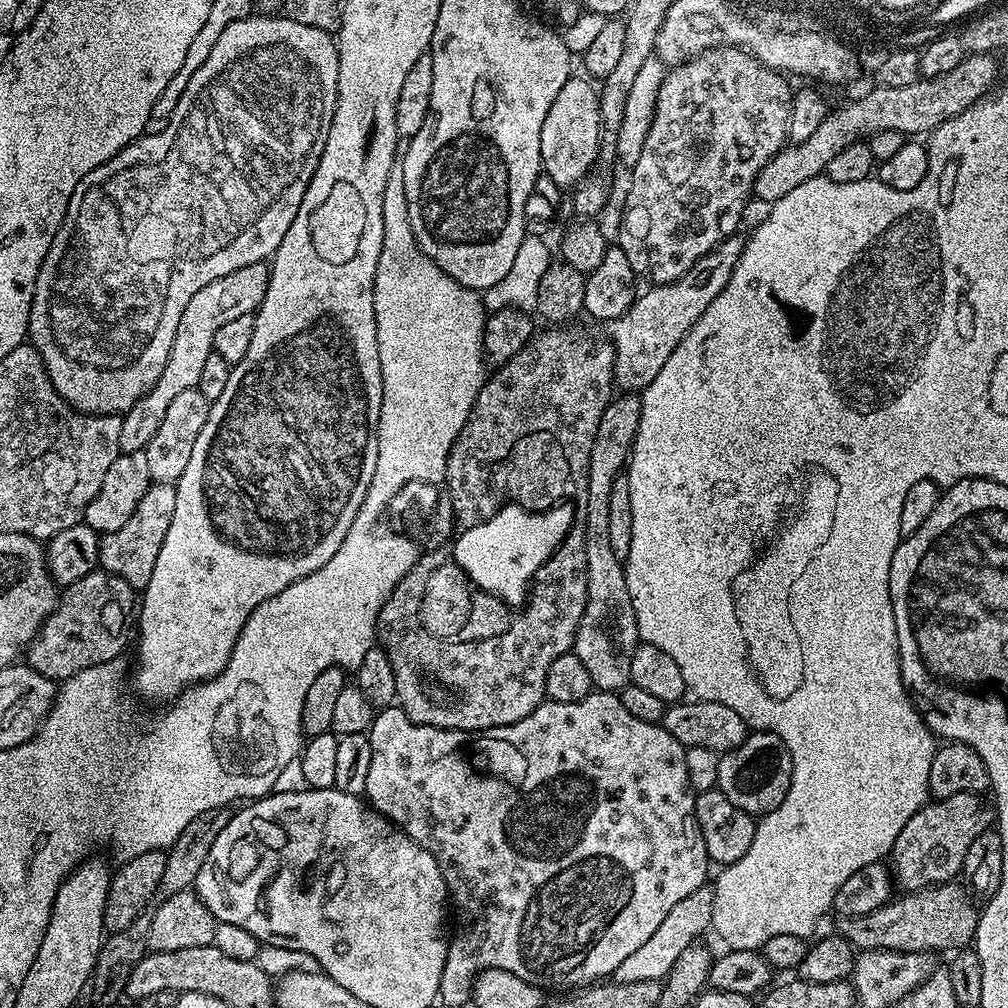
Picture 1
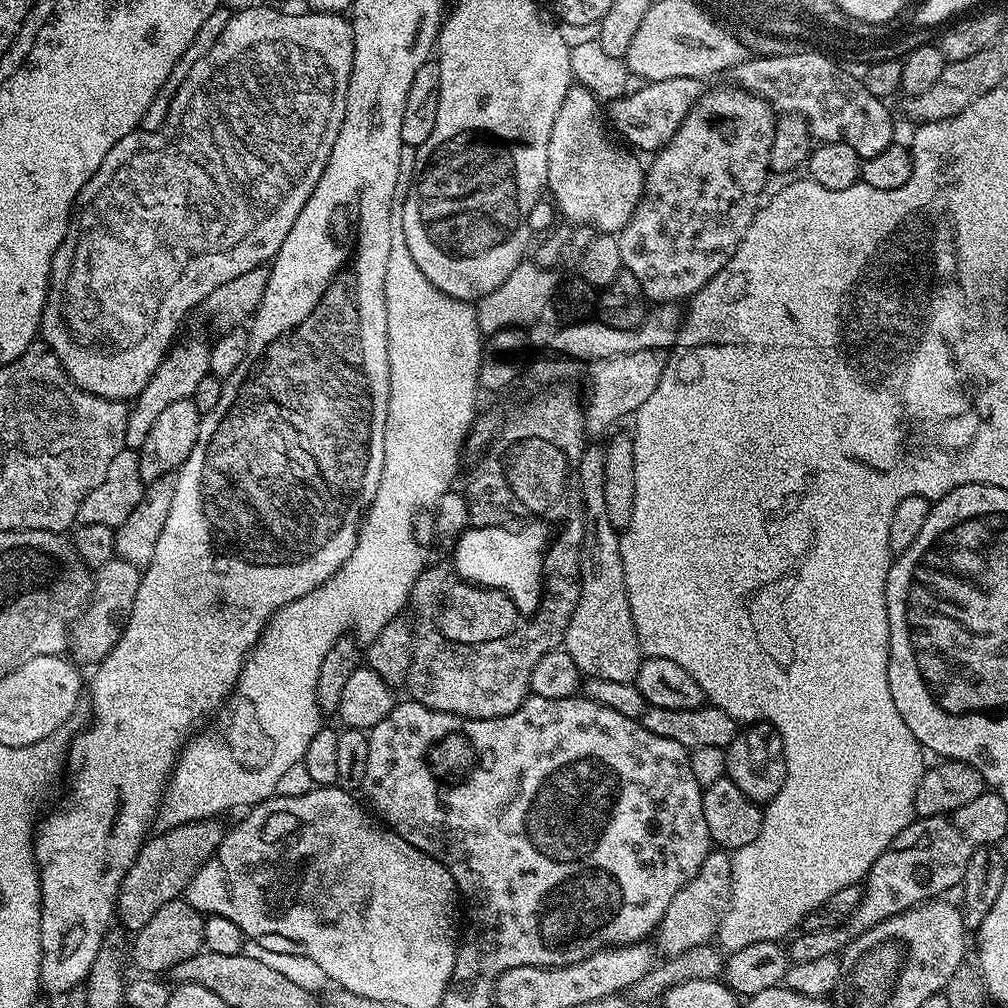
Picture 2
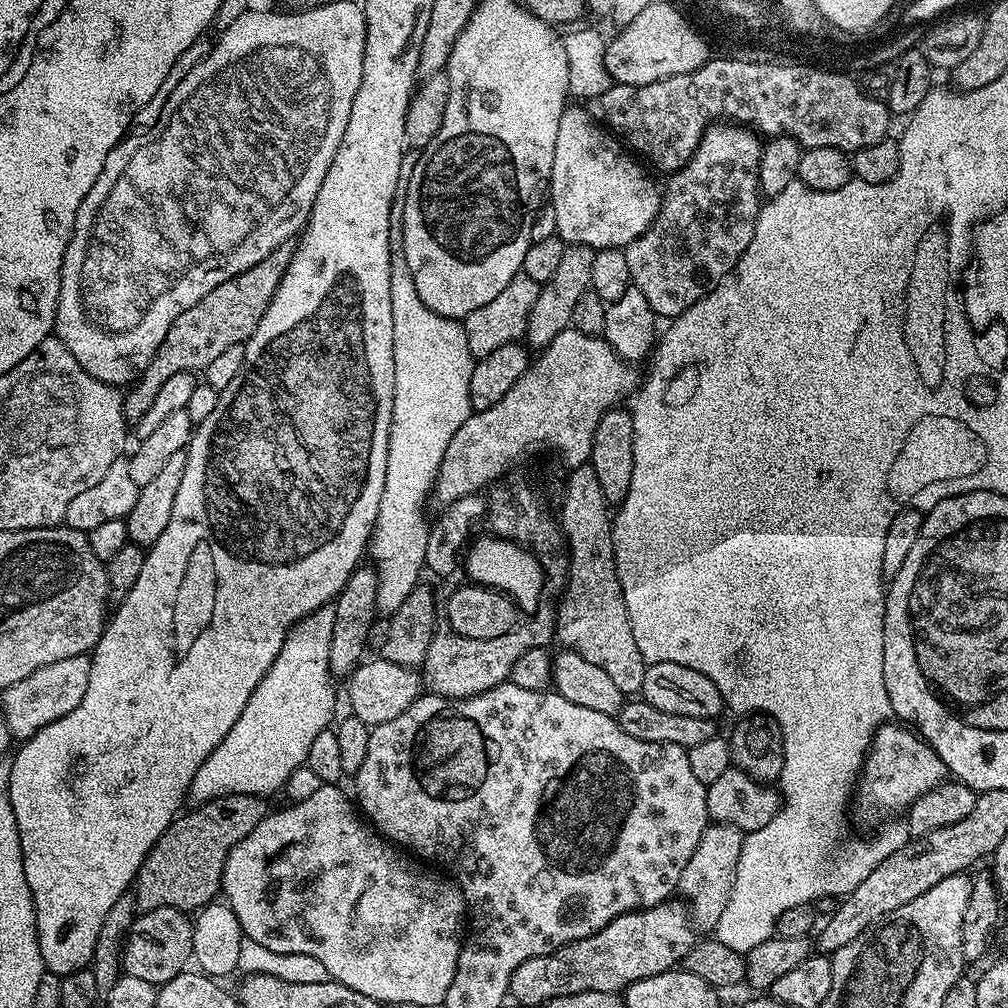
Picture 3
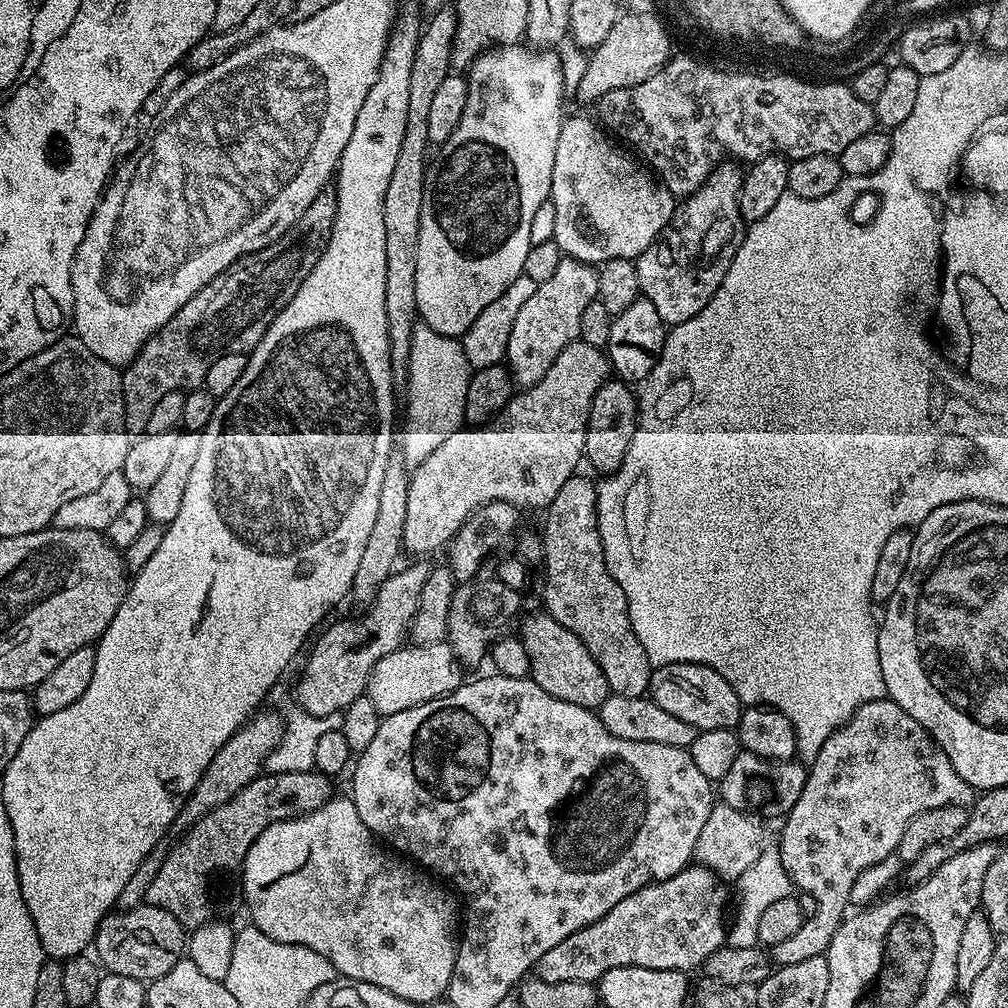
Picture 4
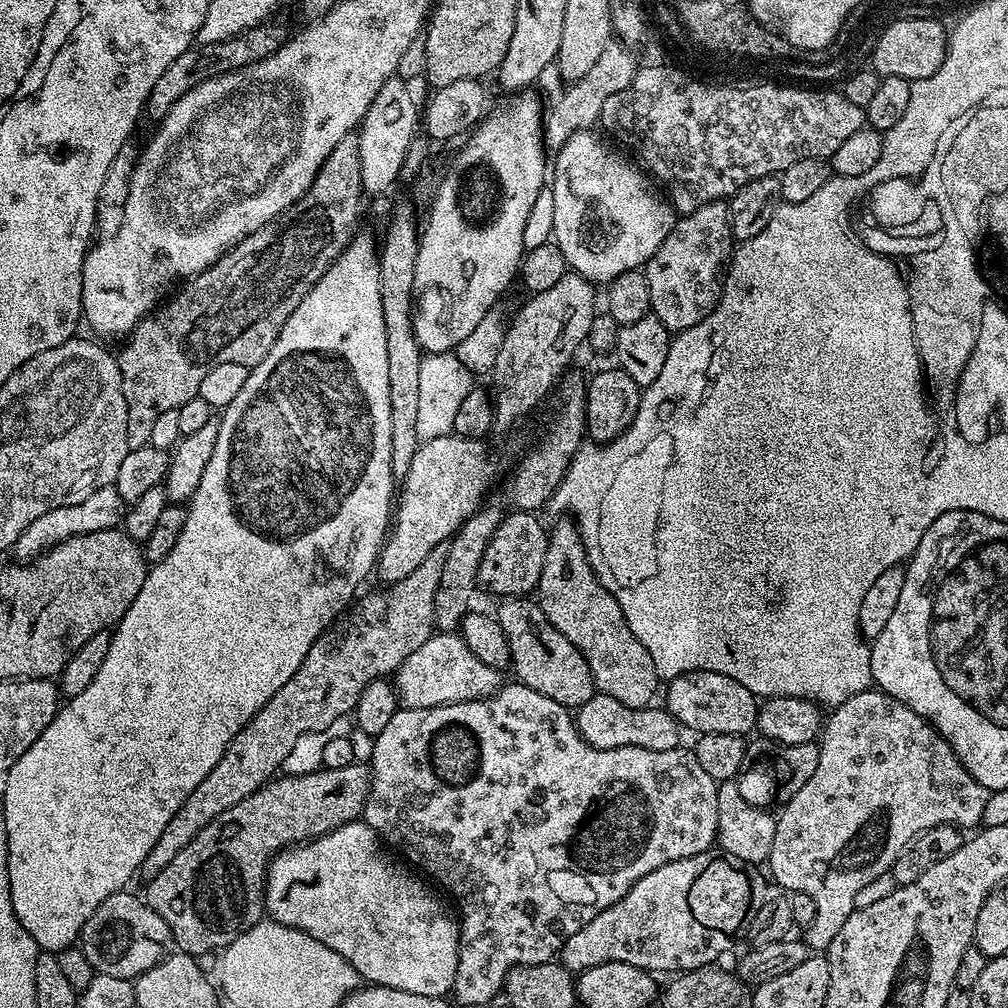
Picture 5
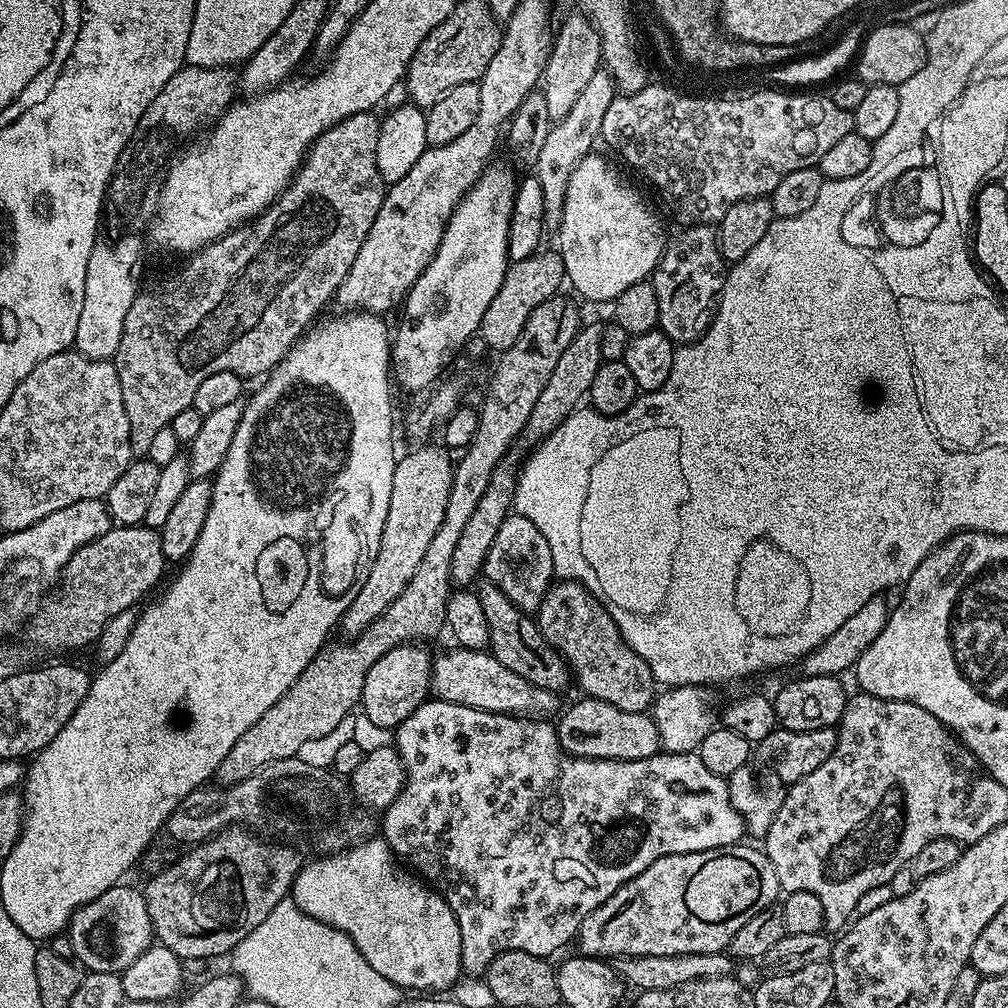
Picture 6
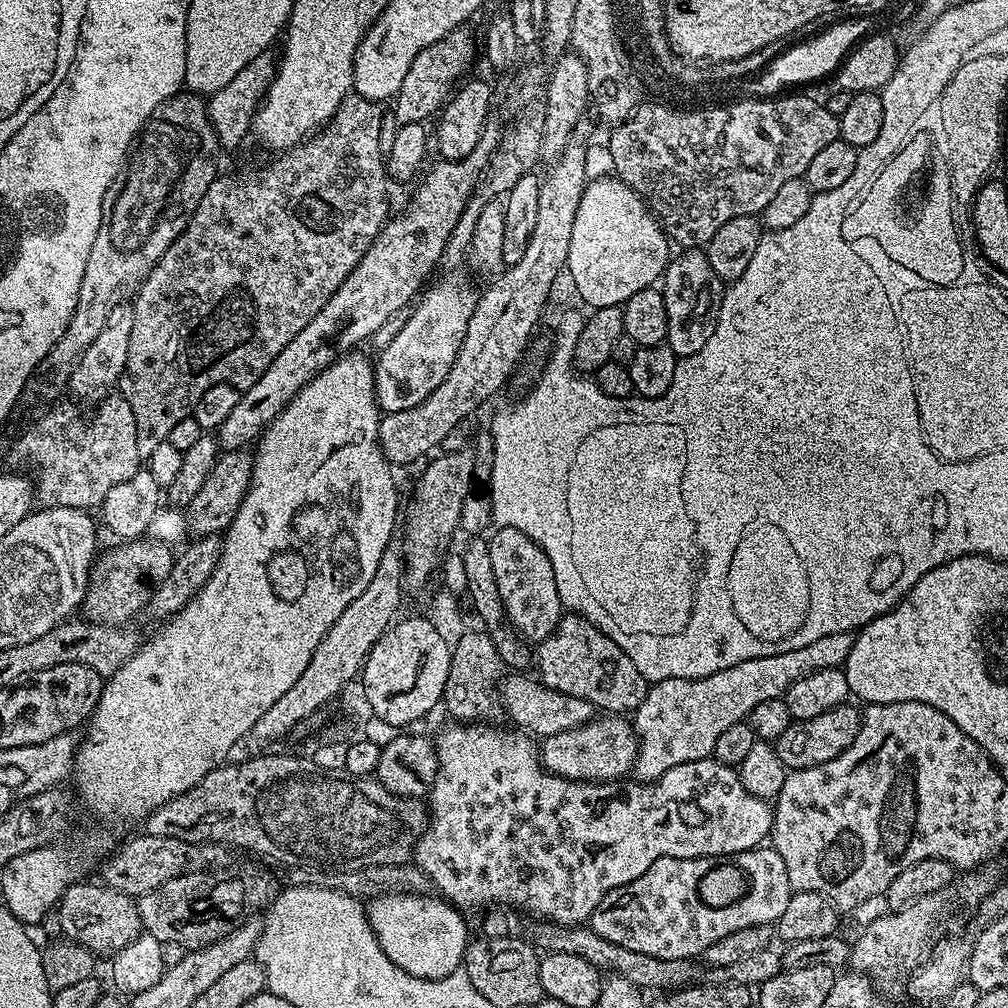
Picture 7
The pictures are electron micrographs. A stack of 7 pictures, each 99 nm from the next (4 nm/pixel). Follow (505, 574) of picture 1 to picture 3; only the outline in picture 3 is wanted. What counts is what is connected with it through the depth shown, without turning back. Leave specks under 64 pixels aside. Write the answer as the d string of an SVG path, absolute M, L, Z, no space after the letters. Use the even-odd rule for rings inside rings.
M495 536L487 537L476 543L473 541L467 549L464 567L466 566L472 578L470 580L507 594L521 613L532 615L540 607L544 598L544 571L538 559L532 552L513 541Z

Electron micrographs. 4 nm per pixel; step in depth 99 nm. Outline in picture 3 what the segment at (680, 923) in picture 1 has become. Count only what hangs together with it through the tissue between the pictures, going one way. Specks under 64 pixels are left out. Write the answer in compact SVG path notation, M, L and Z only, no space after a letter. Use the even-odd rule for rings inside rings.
M709 823L694 854L690 854L690 862L686 862L686 870L682 870L678 892L690 905L692 923L701 933L708 934L716 929L718 918L722 918L722 910L726 910L730 902L732 878L736 875L743 845L744 836L734 826Z

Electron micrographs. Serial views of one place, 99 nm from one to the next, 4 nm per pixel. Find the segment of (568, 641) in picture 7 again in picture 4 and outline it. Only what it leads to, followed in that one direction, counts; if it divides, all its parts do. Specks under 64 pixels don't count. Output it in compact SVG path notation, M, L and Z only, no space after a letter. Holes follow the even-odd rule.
M583 474L566 478L562 490L554 494L554 502L550 502L543 513L542 608L562 622L566 630L582 638L586 650L594 654L594 662L602 666L602 674L606 674L606 682L615 695L634 698L647 693L654 666L648 661L646 650L642 650L634 626L630 626L626 594L622 594L622 586L618 586L606 566L596 513L597 487L595 479L587 480Z

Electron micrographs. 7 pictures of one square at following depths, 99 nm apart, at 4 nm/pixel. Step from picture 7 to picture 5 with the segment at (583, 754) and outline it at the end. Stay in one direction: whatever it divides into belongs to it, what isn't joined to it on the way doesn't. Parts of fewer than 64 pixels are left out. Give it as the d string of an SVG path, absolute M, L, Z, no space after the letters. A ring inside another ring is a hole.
M597 692L581 708L575 709L574 719L580 737L590 746L610 750L618 746L642 746L642 750L674 750L681 747L681 725L663 707L631 708L622 706L618 698Z

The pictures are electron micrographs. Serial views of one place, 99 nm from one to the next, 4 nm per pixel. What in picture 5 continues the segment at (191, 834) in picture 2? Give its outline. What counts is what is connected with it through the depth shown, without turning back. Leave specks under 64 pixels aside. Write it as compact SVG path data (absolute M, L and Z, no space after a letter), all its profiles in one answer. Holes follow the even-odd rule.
M353 762L350 766L342 766L341 768L320 768L317 772L310 774L298 774L297 776L289 776L287 774L277 775L275 778L263 784L258 791L250 794L246 798L242 798L242 802L234 802L234 806L230 806L226 810L222 810L222 814L218 814L218 818L214 818L206 826L202 826L202 830L198 830L198 834L190 842L186 842L186 846L182 846L182 850L178 850L178 854L174 854L171 862L166 862L166 866L155 876L153 880L147 881L145 892L142 892L143 899L154 910L154 914L158 914L158 918L162 918L162 922L166 922L166 926L170 926L170 930L174 934L174 942L179 951L187 952L189 956L197 958L208 953L216 954L225 948L230 942L234 942L234 938L238 938L238 934L242 934L246 930L250 930L250 926L254 926L258 921L265 919L266 909L264 907L264 880L268 876L267 867L272 862L272 857L277 852L283 852L285 848L299 844L305 840L314 840L316 837L326 834L330 830L334 830L338 826L348 824L352 820L358 820L363 817L364 807L368 801L368 788L372 784L370 768L367 763Z

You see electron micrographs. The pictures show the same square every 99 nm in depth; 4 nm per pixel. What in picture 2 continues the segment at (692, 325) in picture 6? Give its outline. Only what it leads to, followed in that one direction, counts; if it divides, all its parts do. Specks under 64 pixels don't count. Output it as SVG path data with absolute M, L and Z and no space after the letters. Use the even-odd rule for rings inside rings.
M739 86L731 87L712 88L709 92L707 89L700 99L692 105L691 110L684 115L684 121L678 126L676 133L672 135L670 142L666 142L664 147L651 157L652 165L649 163L644 173L644 193L640 195L640 200L636 204L630 222L626 222L626 226L621 228L616 236L618 250L622 250L624 271L634 274L634 278L638 278L645 297L649 301L656 300L652 302L657 305L676 304L684 299L684 301L687 301L695 296L698 290L702 290L702 286L706 286L706 282L710 282L710 278L714 278L714 274L718 274L718 270L722 270L722 266L726 266L726 262L730 262L730 258L736 247L742 242L750 222L756 217L756 209L761 207L762 197L765 195L764 183L767 182L768 176L770 177L768 166L770 162L770 142L774 142L774 126L776 125L777 113L771 104L764 101L762 96L756 96L753 92L747 92Z

